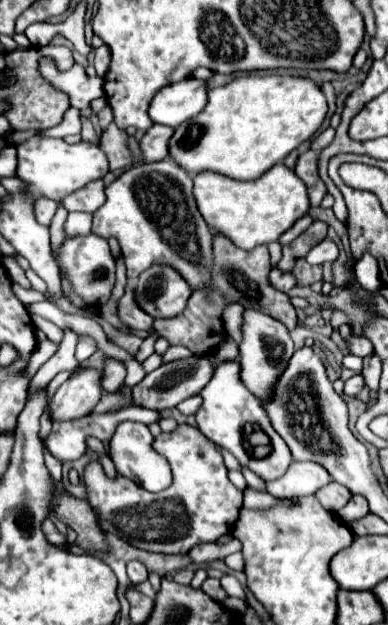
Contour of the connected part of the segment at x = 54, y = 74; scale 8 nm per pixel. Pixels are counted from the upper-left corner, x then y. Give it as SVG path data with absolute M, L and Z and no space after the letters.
M45 57L40 59L38 70L41 76L55 88L69 92L71 106L77 110L89 108L89 104L97 98L105 98L104 79L99 76L87 76L81 64L73 64L71 70L62 72L55 66L53 59Z

